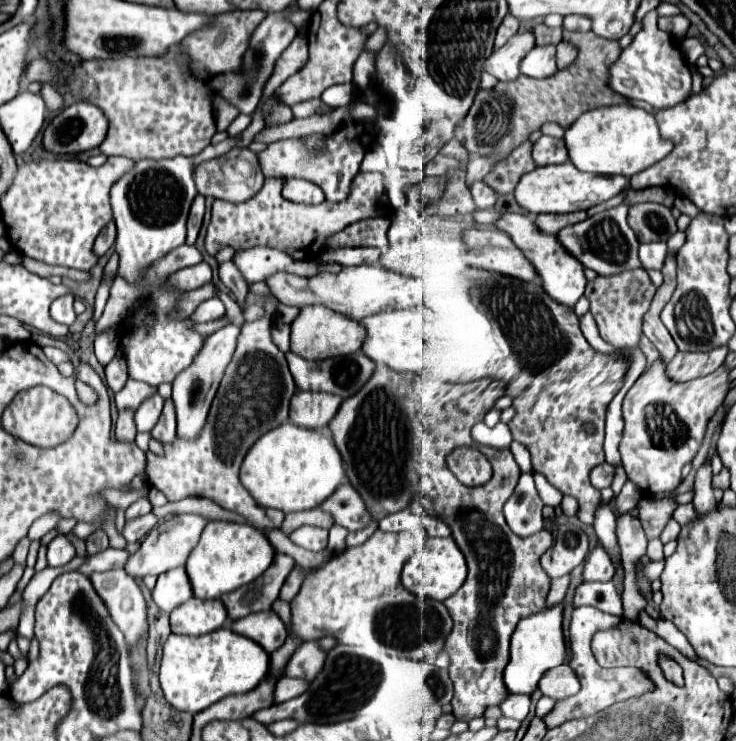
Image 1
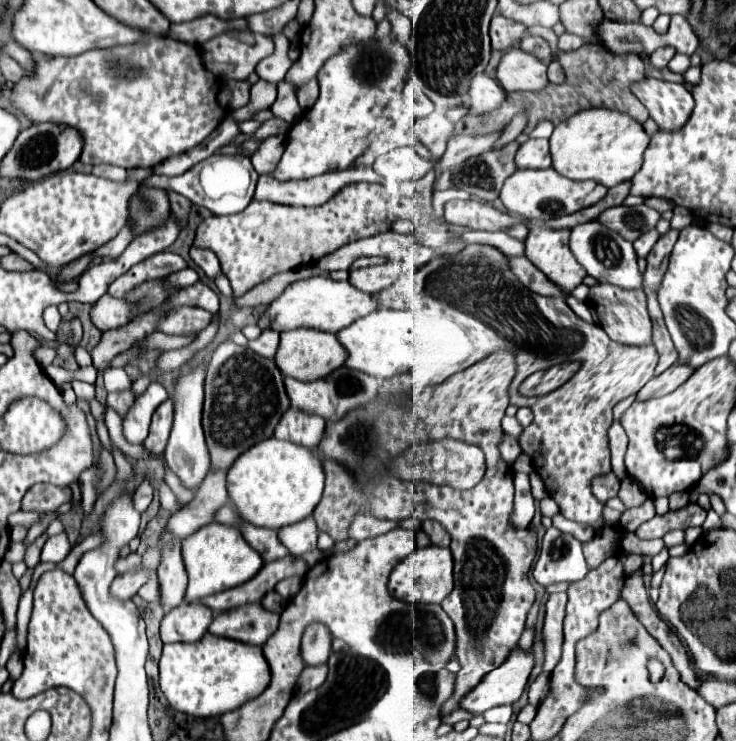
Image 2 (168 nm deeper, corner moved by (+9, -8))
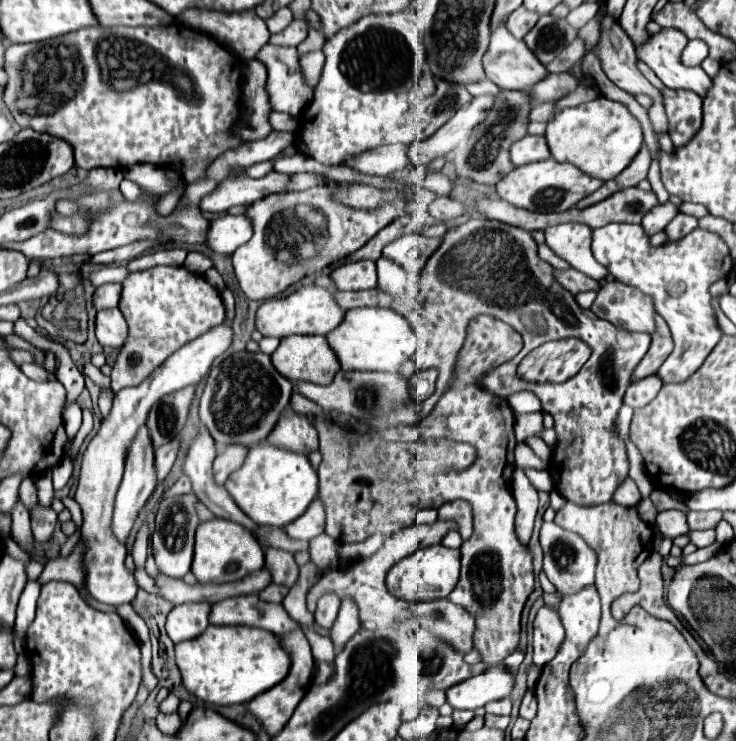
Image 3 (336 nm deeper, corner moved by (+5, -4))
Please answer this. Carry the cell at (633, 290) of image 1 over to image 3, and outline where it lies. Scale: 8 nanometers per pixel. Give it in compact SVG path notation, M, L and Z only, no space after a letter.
M605 282L597 290L591 312L627 332L655 332L653 300L621 282Z

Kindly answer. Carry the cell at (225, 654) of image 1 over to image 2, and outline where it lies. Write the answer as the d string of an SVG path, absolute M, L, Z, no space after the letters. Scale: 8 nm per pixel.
M205 634L193 644L165 644L159 662L161 690L173 710L191 716L221 716L259 696L271 682L271 670L259 646Z

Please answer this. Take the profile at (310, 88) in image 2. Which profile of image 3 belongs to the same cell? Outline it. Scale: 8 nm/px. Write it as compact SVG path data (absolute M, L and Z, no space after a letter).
M315 50L315 52L309 52L301 58L301 70L303 70L303 78L307 82L307 86L315 88L317 82L319 82L319 76L321 76L321 70L323 70L323 50Z

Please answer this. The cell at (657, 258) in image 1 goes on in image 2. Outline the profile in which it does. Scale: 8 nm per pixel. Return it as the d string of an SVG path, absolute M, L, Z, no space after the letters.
M653 228L651 232L645 232L643 236L639 236L635 242L633 242L633 246L635 246L635 250L637 250L637 256L647 256L649 254L649 250L653 248L653 244L657 242L657 238L659 238L659 232Z

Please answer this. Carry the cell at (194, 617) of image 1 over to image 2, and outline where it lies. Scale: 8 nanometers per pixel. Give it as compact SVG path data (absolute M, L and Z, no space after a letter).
M179 604L161 620L161 640L169 642L197 642L207 632L213 620L211 608L203 604Z

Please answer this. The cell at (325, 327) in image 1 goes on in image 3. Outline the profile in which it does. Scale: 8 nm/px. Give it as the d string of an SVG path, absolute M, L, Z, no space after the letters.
M303 334L287 336L281 340L279 348L271 354L271 360L273 360L273 366L291 382L307 380L313 384L329 384L333 376L341 370L341 364L325 336L303 336Z

